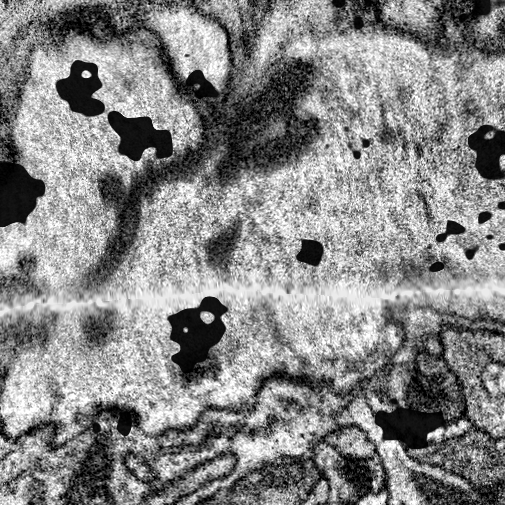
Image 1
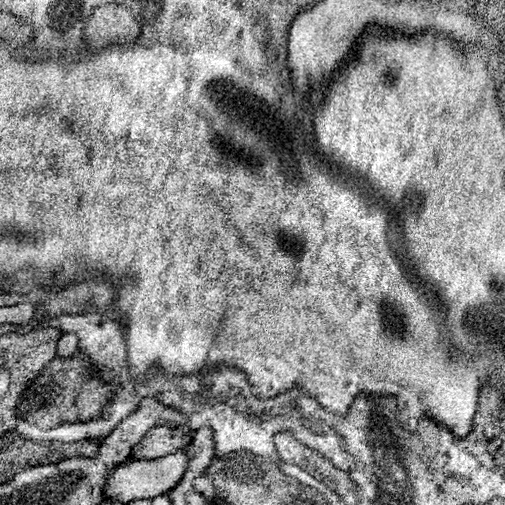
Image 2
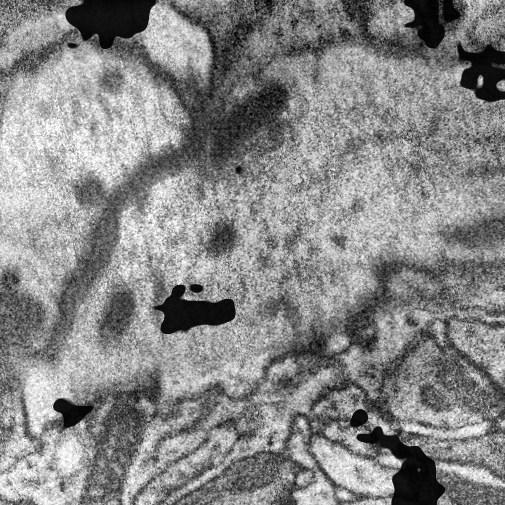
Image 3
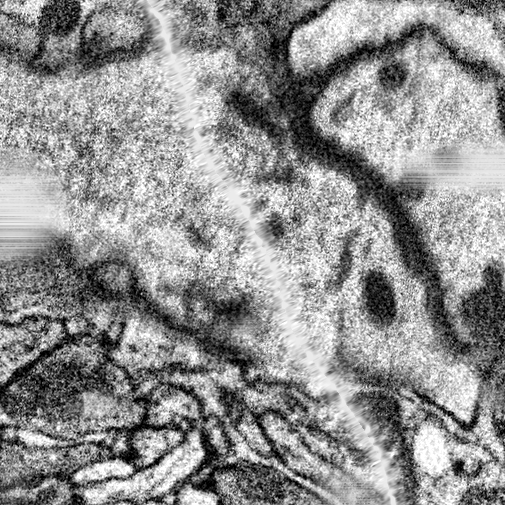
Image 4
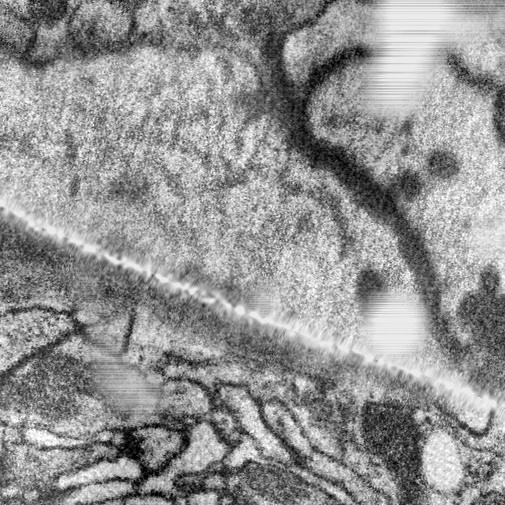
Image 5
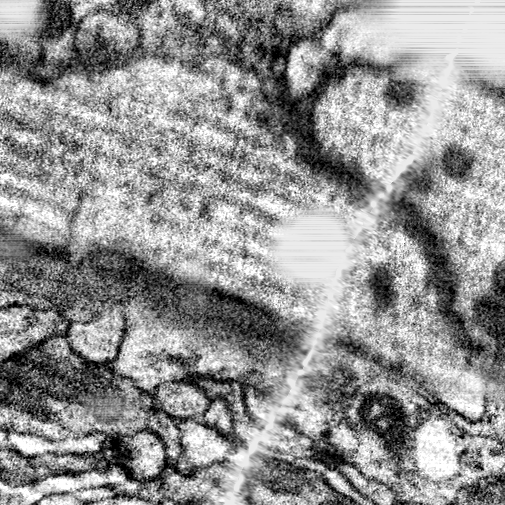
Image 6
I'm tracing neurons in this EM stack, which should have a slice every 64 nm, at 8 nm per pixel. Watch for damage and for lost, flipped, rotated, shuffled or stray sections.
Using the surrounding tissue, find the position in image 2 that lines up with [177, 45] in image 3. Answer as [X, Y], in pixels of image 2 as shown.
[324, 36]

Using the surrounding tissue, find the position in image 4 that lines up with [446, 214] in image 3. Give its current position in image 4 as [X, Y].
[61, 220]

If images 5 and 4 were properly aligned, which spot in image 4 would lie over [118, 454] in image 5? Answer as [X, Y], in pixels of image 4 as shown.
[112, 456]

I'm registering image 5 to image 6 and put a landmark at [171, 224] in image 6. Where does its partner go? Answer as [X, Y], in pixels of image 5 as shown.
[166, 212]

